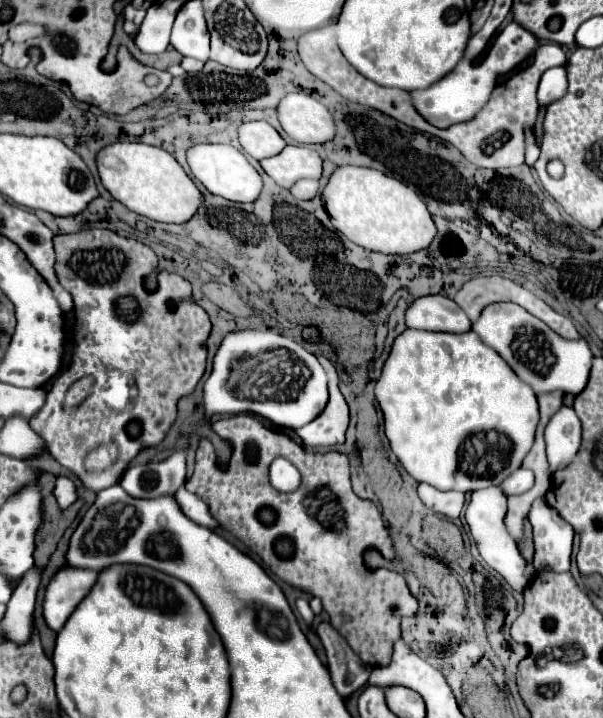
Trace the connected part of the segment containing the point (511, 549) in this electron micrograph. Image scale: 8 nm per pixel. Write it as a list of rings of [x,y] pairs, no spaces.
[[[517,469],[507,481],[503,481],[503,485],[497,485],[497,487],[487,487],[487,489],[479,489],[471,495],[471,501],[467,505],[467,511],[465,511],[465,519],[467,519],[467,525],[471,529],[471,535],[477,543],[477,549],[481,553],[481,557],[485,559],[485,563],[489,567],[493,567],[509,585],[511,589],[515,591],[523,591],[525,585],[527,585],[527,579],[525,579],[525,567],[527,567],[527,561],[525,557],[519,553],[517,549],[517,543],[515,539],[507,533],[505,529],[505,523],[503,523],[503,517],[505,517],[505,501],[509,495],[521,495],[525,491],[529,491],[533,487],[533,473],[527,471],[527,469]]]

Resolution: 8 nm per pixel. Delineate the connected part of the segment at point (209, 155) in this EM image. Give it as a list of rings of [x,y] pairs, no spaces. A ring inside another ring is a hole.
[[[195,145],[187,151],[187,161],[193,175],[213,193],[237,203],[253,203],[263,189],[263,179],[247,161],[243,151],[231,145]]]

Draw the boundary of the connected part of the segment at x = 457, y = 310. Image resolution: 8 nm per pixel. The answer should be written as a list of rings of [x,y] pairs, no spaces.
[[[445,295],[419,297],[405,315],[407,327],[425,329],[425,331],[449,331],[449,333],[467,333],[471,321],[465,311]]]

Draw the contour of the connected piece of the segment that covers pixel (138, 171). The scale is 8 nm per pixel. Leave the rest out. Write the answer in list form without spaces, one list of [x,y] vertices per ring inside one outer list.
[[[113,143],[99,151],[97,169],[105,189],[127,209],[161,223],[187,223],[203,203],[203,193],[177,159],[161,147],[145,143]]]

